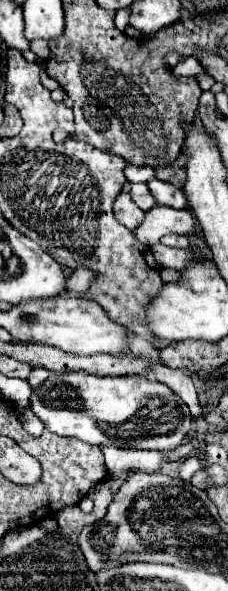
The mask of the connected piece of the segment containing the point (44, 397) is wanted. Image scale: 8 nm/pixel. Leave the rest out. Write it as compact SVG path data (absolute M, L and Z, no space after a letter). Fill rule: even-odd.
M49 374L29 398L33 414L59 436L79 438L95 446L119 446L169 452L181 444L191 428L187 404L165 384L143 376Z

